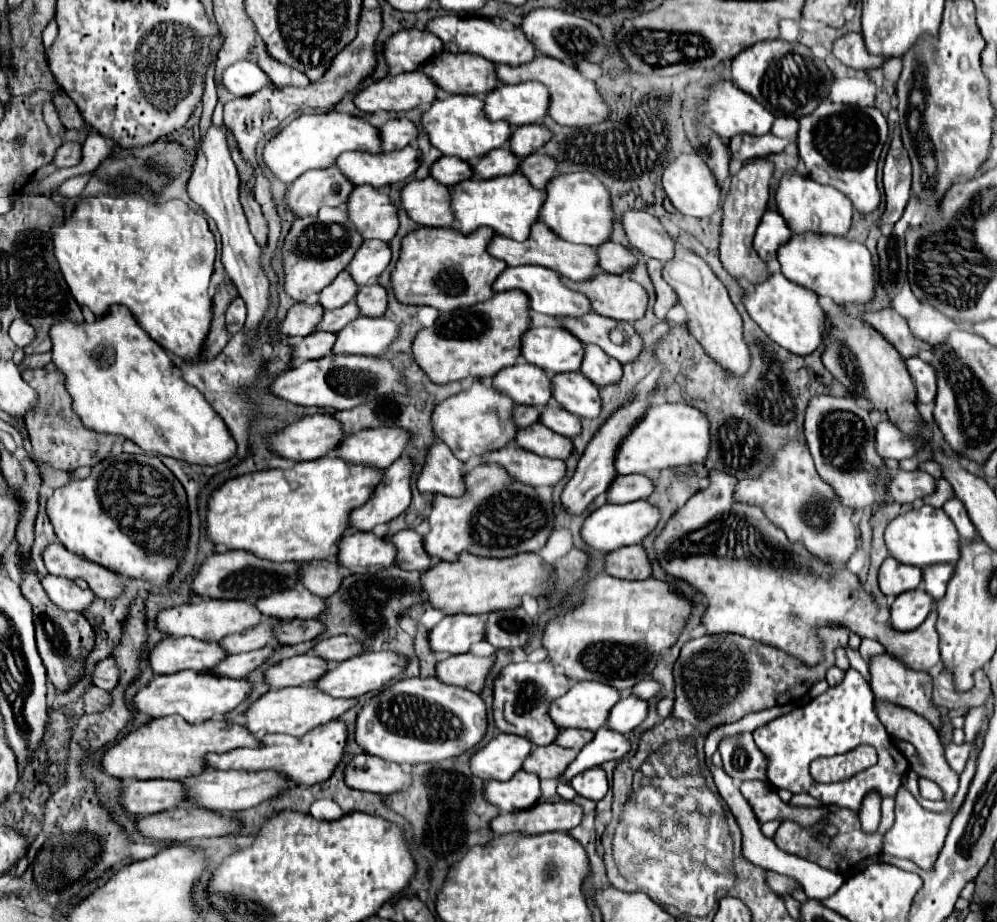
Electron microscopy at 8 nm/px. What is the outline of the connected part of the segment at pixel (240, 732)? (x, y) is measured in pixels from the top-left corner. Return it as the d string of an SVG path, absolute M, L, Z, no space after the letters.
M165 716L153 718L143 726L131 730L127 736L119 738L115 744L107 746L105 752L99 756L99 770L107 776L119 780L149 780L149 778L171 778L181 780L185 776L203 772L201 760L209 752L223 754L227 750L239 746L255 748L259 744L247 728L225 722L225 720L205 720L197 724L185 722L181 716Z

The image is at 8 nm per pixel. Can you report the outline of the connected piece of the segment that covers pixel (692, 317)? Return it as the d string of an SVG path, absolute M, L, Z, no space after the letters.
M675 240L675 256L663 264L663 280L675 290L679 304L687 312L687 326L705 352L727 370L737 372L739 376L745 374L749 368L749 348L743 342L741 316L735 310L723 282L715 276L709 264Z

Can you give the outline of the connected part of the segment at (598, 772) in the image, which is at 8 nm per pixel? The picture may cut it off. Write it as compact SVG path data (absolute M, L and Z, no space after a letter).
M593 768L593 770L585 770L581 774L577 774L571 782L571 788L583 796L583 798L589 798L589 800L595 800L599 802L605 794L607 794L607 778L605 778L605 772L601 768Z

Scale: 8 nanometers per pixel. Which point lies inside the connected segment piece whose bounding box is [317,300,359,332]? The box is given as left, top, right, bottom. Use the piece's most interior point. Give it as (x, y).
(333, 321)

